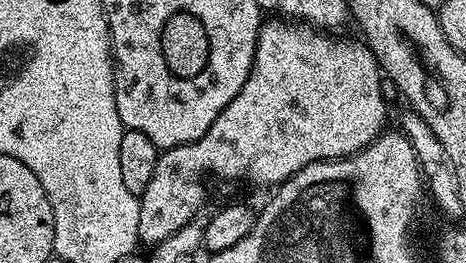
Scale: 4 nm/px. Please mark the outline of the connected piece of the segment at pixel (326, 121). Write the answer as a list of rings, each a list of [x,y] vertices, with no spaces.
[[[271,18],[269,20],[271,21],[268,24],[267,21],[260,23],[251,73],[245,82],[245,86],[241,86],[237,98],[233,98],[233,102],[229,102],[229,106],[225,106],[225,110],[221,110],[221,114],[217,114],[213,126],[209,126],[209,130],[205,130],[205,134],[201,134],[201,138],[197,138],[197,142],[189,142],[185,146],[160,151],[157,170],[153,170],[153,179],[149,182],[149,186],[145,186],[145,194],[139,205],[137,230],[139,231],[139,239],[144,245],[147,243],[151,246],[158,246],[171,235],[176,234],[177,230],[181,230],[183,226],[199,216],[199,207],[202,206],[203,199],[207,196],[206,190],[203,189],[203,179],[206,176],[220,176],[223,180],[248,180],[251,184],[278,186],[313,162],[318,160],[342,160],[345,156],[352,156],[355,152],[367,147],[368,144],[372,144],[384,131],[385,125],[383,123],[387,120],[387,104],[383,101],[384,77],[381,75],[375,55],[372,54],[366,43],[360,42],[358,39],[356,39],[357,41],[338,40],[335,37],[338,35],[324,34],[304,22],[288,22],[283,18]]]

